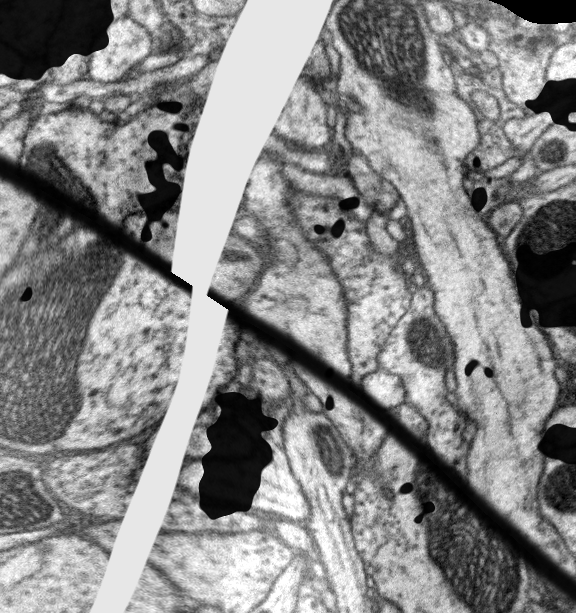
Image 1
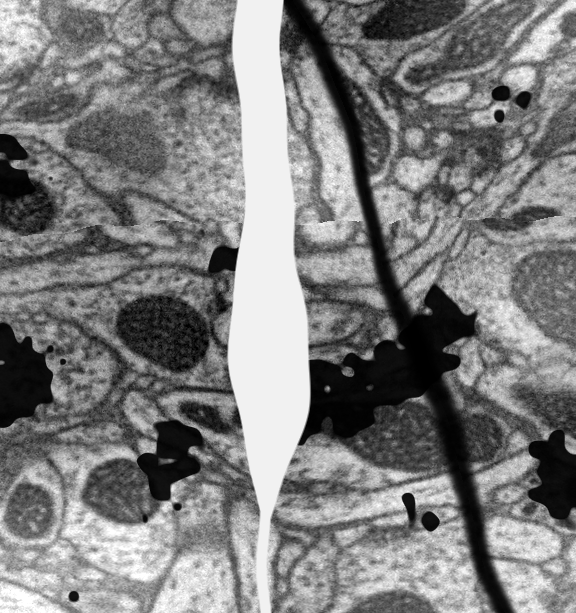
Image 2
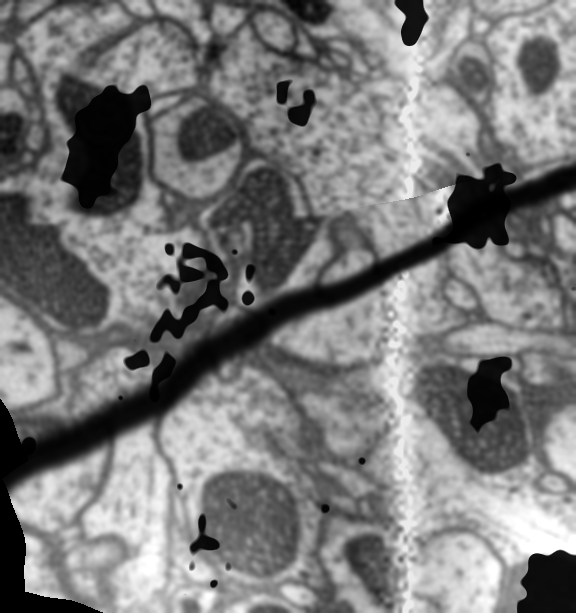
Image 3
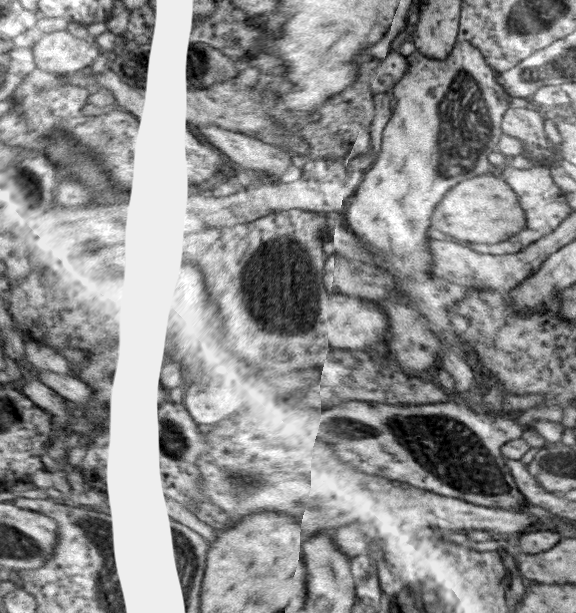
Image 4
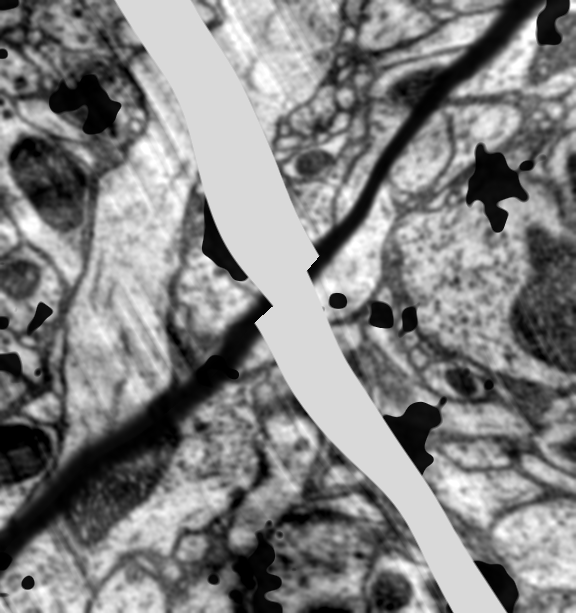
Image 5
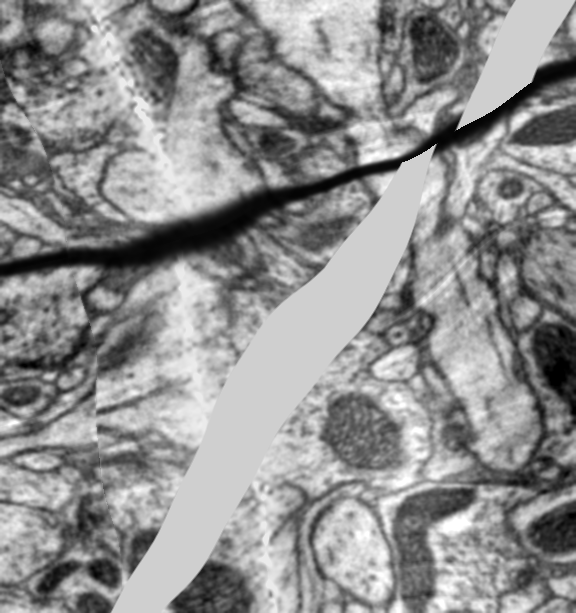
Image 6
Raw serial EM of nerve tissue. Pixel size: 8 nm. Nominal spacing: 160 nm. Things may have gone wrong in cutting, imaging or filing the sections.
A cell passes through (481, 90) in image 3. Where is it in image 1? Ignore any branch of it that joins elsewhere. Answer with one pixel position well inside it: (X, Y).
(502, 218)

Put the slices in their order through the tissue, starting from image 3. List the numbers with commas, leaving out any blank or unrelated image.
3, 1, 5, 6, 4, 2

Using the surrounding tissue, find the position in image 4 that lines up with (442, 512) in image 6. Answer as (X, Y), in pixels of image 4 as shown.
(96, 539)

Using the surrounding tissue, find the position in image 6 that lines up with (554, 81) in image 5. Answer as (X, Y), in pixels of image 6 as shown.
(17, 169)

